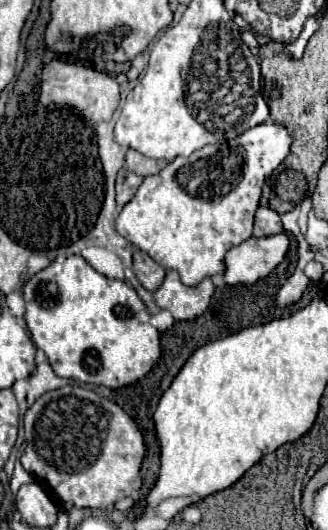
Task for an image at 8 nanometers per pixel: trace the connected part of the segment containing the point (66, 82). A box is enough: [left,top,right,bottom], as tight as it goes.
[40,59,120,123]

